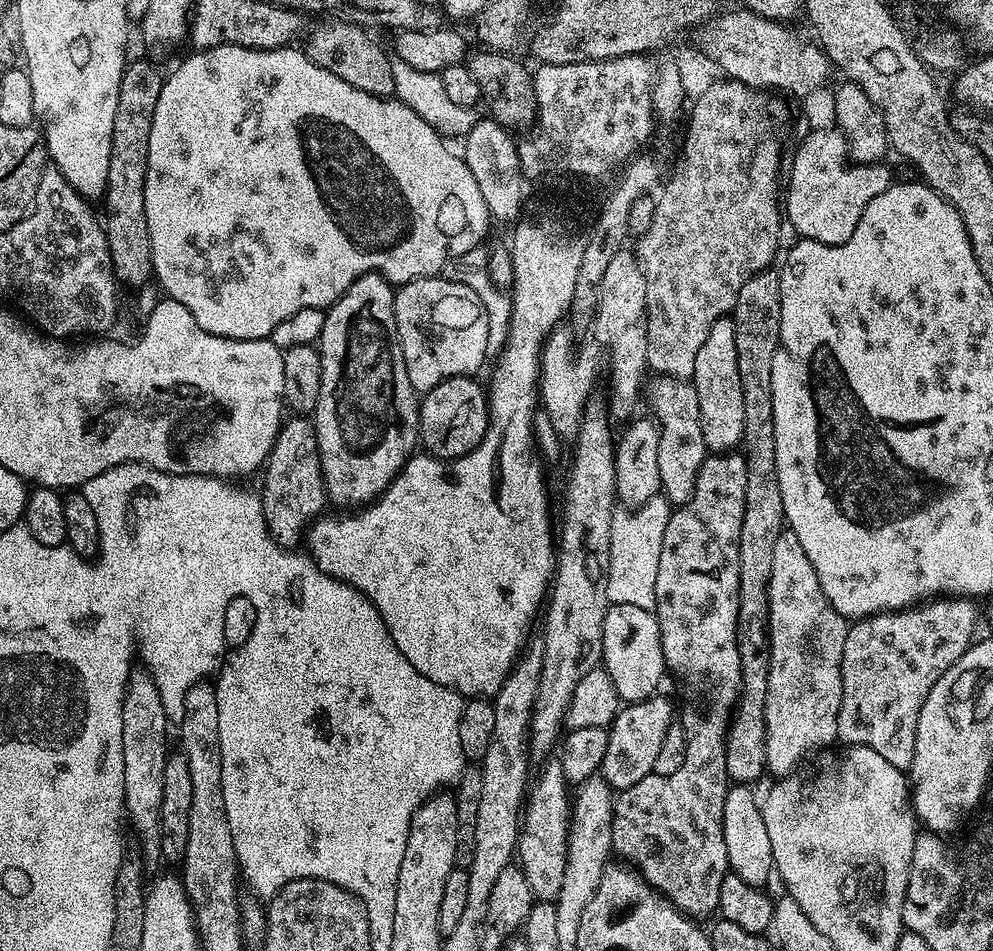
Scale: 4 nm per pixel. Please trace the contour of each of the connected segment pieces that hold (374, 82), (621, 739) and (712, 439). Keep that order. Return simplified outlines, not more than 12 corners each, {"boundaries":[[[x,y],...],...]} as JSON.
{"boundaries":[[[328,18],[306,54],[366,94],[391,97],[392,60],[348,18]],[[663,694],[621,707],[599,775],[623,790],[653,775],[674,722]],[[733,319],[694,358],[705,449],[739,449],[743,390]]]}

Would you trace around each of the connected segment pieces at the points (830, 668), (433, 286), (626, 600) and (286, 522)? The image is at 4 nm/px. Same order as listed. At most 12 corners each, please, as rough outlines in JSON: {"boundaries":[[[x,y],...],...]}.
{"boundaries":[[[785,530],[768,583],[766,772],[838,740],[849,621]],[[439,275],[396,292],[417,390],[486,361],[482,302]],[[660,494],[613,511],[612,604],[655,609],[662,534]],[[281,423],[262,469],[264,522],[285,550],[326,505],[315,423]]]}

